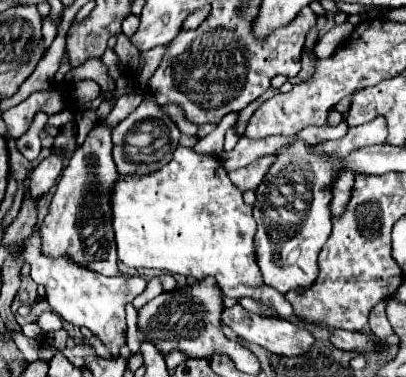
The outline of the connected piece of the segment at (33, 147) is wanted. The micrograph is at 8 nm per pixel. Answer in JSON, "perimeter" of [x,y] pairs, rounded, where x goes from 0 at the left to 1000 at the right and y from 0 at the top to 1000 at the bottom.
{"perimeter":[[[111,297],[91,302],[91,313],[81,313],[81,334],[42,371],[47,403],[71,427],[89,422],[101,403],[96,358],[101,345],[106,345],[106,334],[116,329],[116,313],[121,313],[121,302],[111,302]]]}

